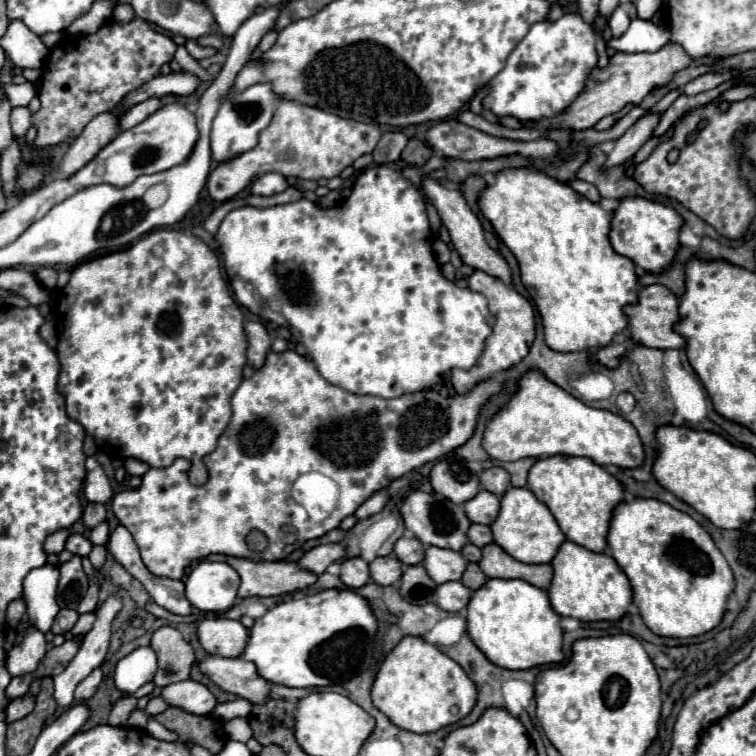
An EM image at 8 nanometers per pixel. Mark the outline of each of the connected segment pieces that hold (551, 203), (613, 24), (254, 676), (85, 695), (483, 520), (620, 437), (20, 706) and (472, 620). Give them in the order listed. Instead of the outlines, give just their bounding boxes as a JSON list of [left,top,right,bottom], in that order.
[[479,168,639,352],[609,8,629,38],[199,656,269,704],[75,668,103,702],[465,490,501,526],[483,370,645,468],[5,696,35,722],[467,580,563,670]]

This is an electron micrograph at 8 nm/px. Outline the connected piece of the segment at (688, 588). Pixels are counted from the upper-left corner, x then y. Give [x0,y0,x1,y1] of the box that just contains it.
[607,498,733,638]

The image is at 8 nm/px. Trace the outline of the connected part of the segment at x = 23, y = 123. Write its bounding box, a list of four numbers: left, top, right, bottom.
[11,108,31,138]

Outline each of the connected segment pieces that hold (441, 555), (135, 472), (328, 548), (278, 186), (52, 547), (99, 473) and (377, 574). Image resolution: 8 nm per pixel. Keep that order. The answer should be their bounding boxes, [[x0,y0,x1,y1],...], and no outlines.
[[425,546,467,584],[125,458,149,476],[299,544,345,574],[251,172,289,196],[45,530,73,554],[83,456,114,504],[369,554,403,586]]

